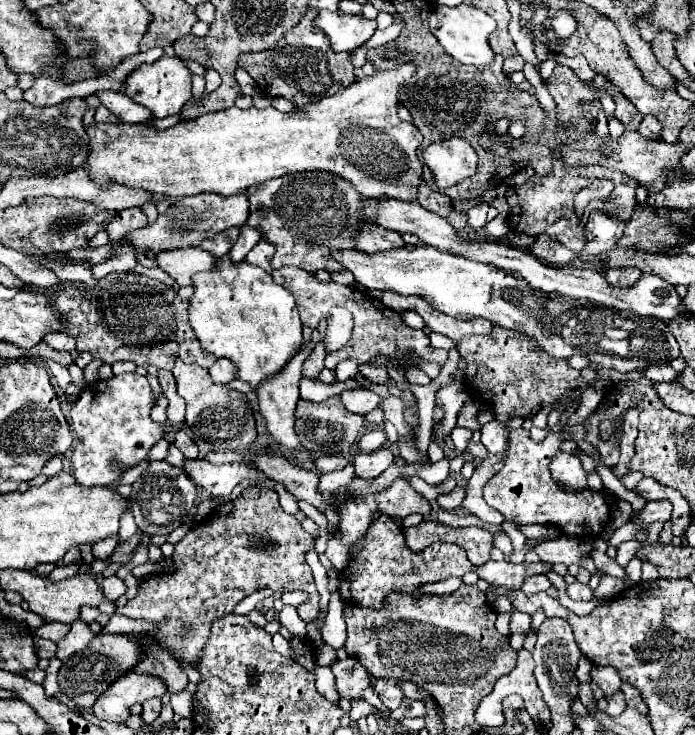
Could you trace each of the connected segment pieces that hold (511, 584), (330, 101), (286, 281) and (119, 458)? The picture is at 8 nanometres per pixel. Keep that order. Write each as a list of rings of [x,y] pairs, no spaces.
[[[506,560],[502,562],[486,562],[484,566],[476,568],[476,574],[486,580],[488,584],[500,584],[510,592],[516,592],[522,588],[524,578],[532,574],[546,574],[552,568],[548,562],[538,562],[538,564],[510,564]]]
[[[402,62],[394,70],[376,70],[372,76],[356,78],[348,88],[338,90],[334,96],[296,106],[298,110],[292,112],[280,112],[276,108],[240,110],[232,106],[222,112],[212,112],[180,122],[168,130],[146,128],[144,124],[94,124],[86,128],[90,136],[86,166],[100,186],[108,186],[110,180],[114,180],[130,188],[164,194],[168,198],[184,198],[200,192],[232,196],[284,174],[326,170],[350,180],[364,196],[416,200],[418,184],[422,178],[418,146],[423,136],[414,124],[398,122],[398,90],[416,74],[416,70],[418,66],[414,62]]]
[[[284,266],[280,270],[272,272],[272,278],[276,284],[284,286],[294,298],[296,298],[296,306],[300,312],[300,320],[304,326],[316,328],[318,320],[322,316],[326,316],[330,306],[344,306],[352,312],[354,316],[354,332],[352,338],[348,340],[348,344],[336,352],[326,354],[326,368],[334,370],[338,366],[340,360],[346,358],[354,358],[360,364],[366,364],[368,360],[376,358],[376,356],[390,356],[390,358],[402,358],[402,356],[420,356],[428,362],[438,362],[444,364],[448,360],[448,352],[446,350],[430,350],[430,338],[424,334],[423,330],[412,329],[402,322],[401,315],[398,312],[386,308],[380,300],[376,298],[368,298],[364,292],[354,290],[352,286],[342,286],[336,282],[318,282],[314,278],[314,274],[296,268],[296,266]]]
[[[136,372],[122,374],[122,376],[112,376],[110,380],[98,380],[90,386],[86,386],[76,402],[70,408],[70,418],[72,430],[78,438],[72,454],[72,474],[76,482],[84,486],[104,486],[112,488],[112,484],[118,484],[122,474],[130,468],[134,468],[140,460],[148,456],[152,446],[166,436],[166,422],[154,422],[150,418],[150,412],[154,408],[154,394],[148,384],[148,380]]]

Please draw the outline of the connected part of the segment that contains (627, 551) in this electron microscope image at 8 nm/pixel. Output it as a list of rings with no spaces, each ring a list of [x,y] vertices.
[[[630,540],[621,543],[617,547],[617,556],[615,558],[616,562],[622,566],[626,566],[627,563],[635,556],[637,551],[643,546],[644,545],[637,540]]]

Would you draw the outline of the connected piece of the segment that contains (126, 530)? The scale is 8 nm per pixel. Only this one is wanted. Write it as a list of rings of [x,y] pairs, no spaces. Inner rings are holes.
[[[128,512],[124,518],[120,518],[120,532],[118,532],[118,540],[120,540],[120,542],[128,540],[136,530],[138,530],[138,526],[136,526],[136,522],[134,522],[132,514]]]

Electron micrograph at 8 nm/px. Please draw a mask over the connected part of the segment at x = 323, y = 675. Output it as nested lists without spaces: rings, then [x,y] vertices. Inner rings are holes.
[[[314,666],[314,676],[316,676],[316,690],[328,698],[330,702],[336,702],[340,696],[336,694],[336,684],[334,684],[334,674],[328,666]]]

